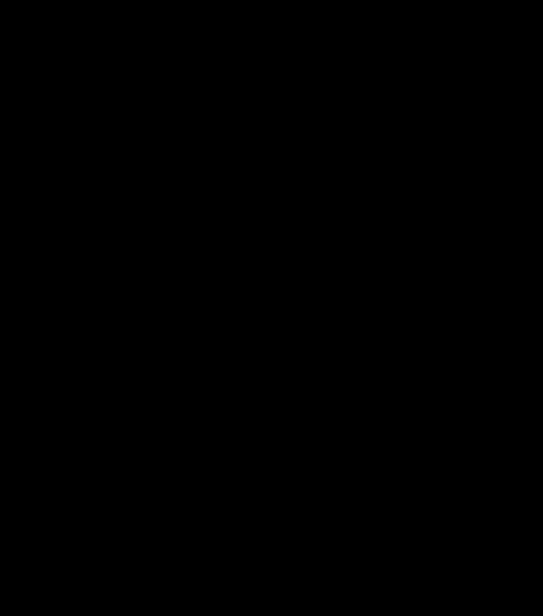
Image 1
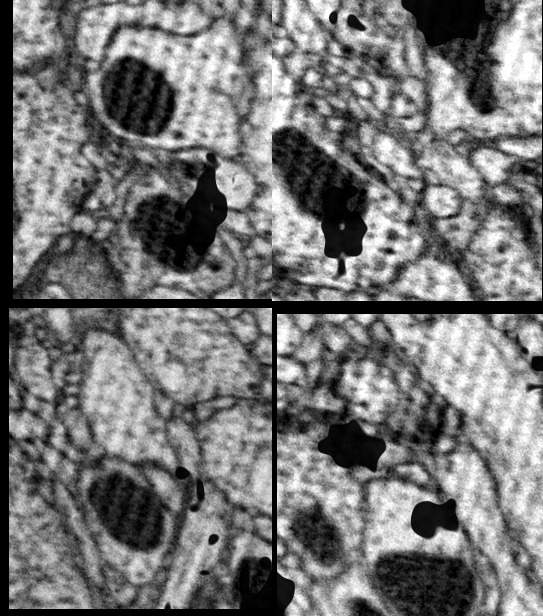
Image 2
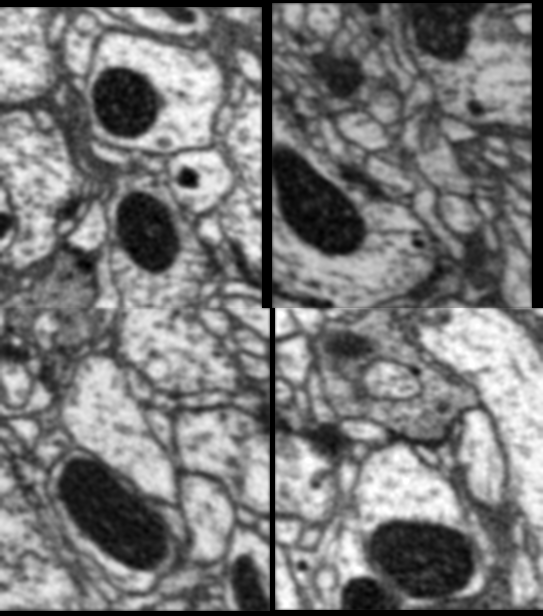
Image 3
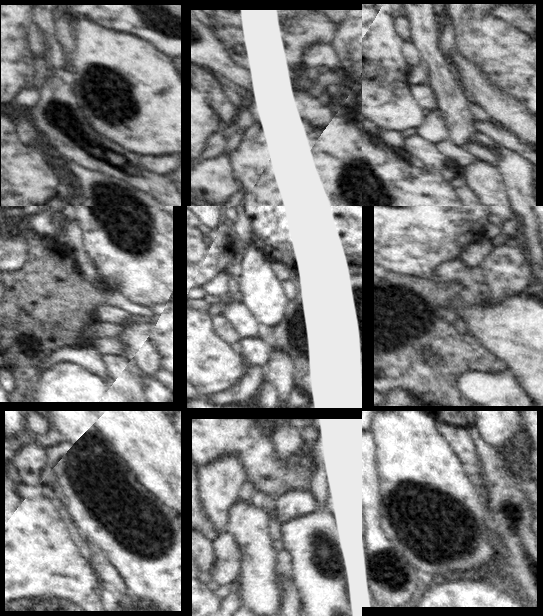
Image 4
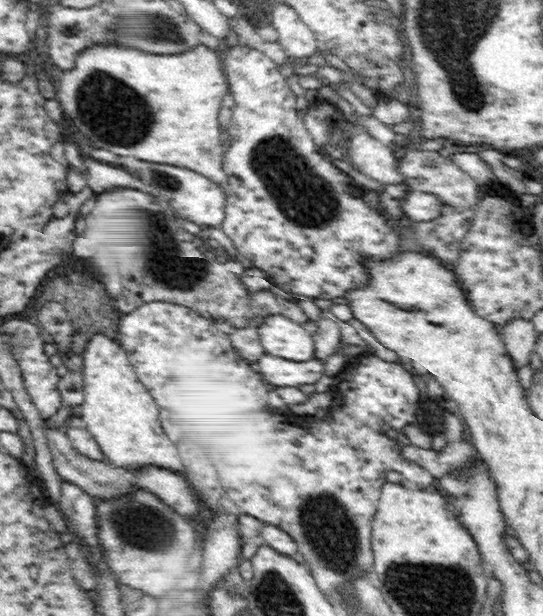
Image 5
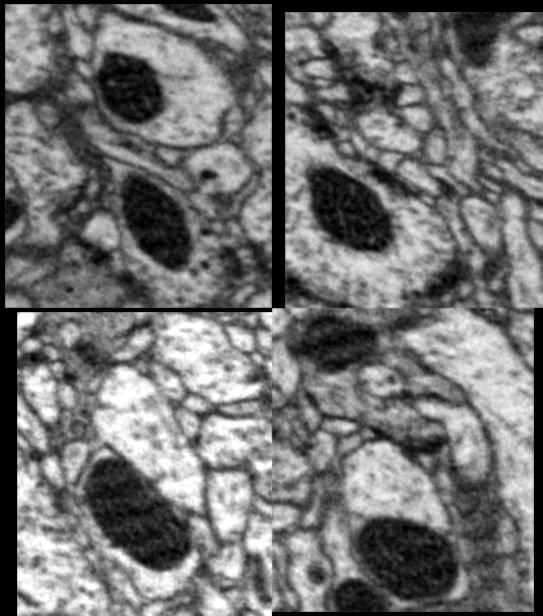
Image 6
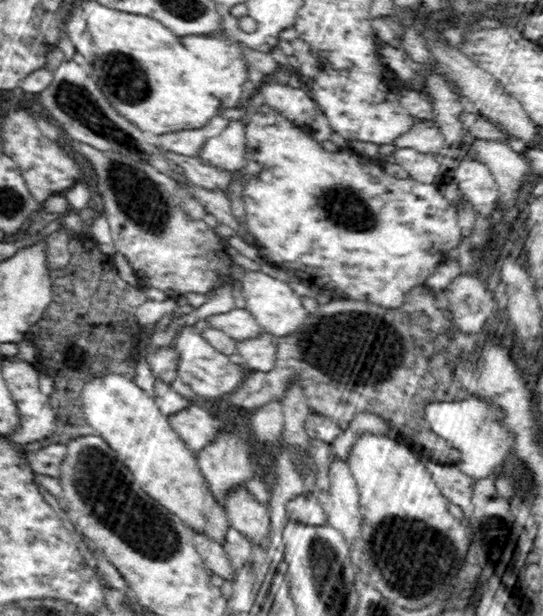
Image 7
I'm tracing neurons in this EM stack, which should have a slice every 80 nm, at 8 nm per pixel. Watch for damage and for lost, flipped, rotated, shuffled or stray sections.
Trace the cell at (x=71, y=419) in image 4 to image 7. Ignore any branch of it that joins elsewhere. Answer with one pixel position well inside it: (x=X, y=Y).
(x=116, y=407)

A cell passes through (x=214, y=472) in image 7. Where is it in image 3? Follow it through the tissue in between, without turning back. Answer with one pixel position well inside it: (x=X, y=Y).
(x=210, y=514)

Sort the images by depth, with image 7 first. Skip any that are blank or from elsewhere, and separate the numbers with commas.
7, 4, 6, 3, 2, 5

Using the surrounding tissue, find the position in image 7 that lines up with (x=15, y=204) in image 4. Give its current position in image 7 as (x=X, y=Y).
(x=40, y=194)

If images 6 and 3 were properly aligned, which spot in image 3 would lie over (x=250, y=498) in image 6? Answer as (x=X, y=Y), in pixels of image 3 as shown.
(x=231, y=498)

